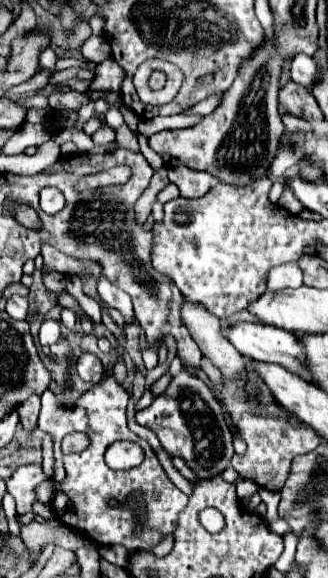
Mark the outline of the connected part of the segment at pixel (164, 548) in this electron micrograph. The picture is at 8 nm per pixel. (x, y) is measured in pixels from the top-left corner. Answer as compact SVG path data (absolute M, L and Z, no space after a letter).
M165 536L163 542L159 542L157 548L151 548L147 552L151 552L153 556L167 556L171 550L173 550L173 536Z

